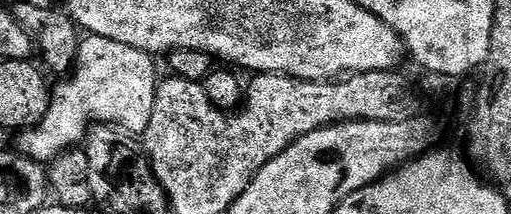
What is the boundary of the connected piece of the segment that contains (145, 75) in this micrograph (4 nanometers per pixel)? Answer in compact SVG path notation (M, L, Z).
M84 36L79 43L75 56L75 64L70 73L62 78L59 86L50 90L51 102L48 111L39 125L20 132L18 152L33 161L50 163L65 150L74 149L84 144L88 129L96 123L117 123L118 128L132 134L142 135L149 127L149 119L153 115L155 102L155 65L152 54L143 53L133 47L125 47L125 43L117 43L104 37Z

